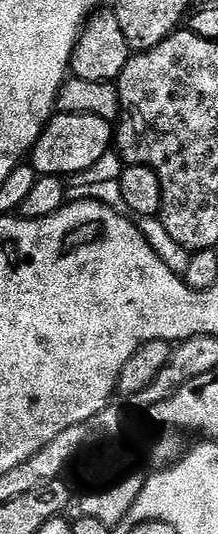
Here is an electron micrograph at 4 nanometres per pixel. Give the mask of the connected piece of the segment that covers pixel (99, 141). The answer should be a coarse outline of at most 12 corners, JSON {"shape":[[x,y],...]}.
{"shape":[[55,112],[32,150],[39,175],[86,173],[116,141],[111,122]]}

